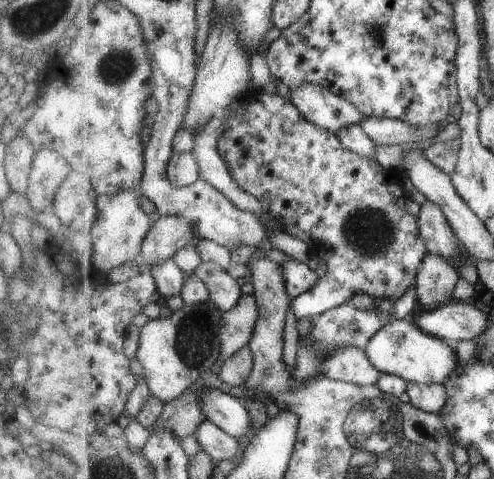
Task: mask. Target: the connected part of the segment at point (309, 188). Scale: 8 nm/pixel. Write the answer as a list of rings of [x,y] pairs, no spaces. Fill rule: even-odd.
[[[250,90],[233,105],[236,106],[236,110],[232,110],[232,112],[228,110],[230,116],[226,118],[226,130],[224,130],[224,134],[220,136],[220,142],[218,142],[218,150],[220,150],[222,158],[228,164],[228,170],[232,174],[232,178],[238,182],[238,186],[242,190],[256,196],[264,204],[264,208],[270,216],[282,222],[282,226],[288,234],[309,244],[313,252],[317,253],[318,257],[327,265],[326,274],[318,280],[318,284],[314,284],[314,288],[292,299],[289,310],[293,312],[296,320],[312,320],[314,317],[324,314],[327,310],[348,304],[355,294],[367,294],[371,298],[378,298],[382,302],[385,300],[385,305],[387,305],[390,298],[398,300],[410,285],[417,284],[419,268],[428,253],[427,240],[420,234],[418,217],[412,216],[404,206],[404,202],[408,199],[408,193],[402,184],[402,180],[407,176],[403,170],[382,168],[376,160],[370,160],[366,156],[360,156],[358,152],[352,152],[352,150],[344,148],[344,145],[340,142],[340,137],[336,136],[336,133],[312,124],[291,100],[285,100],[276,92],[266,94]]]

